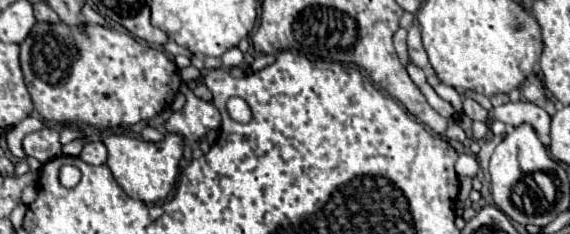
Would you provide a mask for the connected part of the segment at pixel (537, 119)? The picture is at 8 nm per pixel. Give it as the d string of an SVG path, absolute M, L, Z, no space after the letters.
M518 101L518 103L506 103L500 107L492 107L488 111L488 117L498 119L506 125L514 125L514 127L528 123L536 129L538 135L544 135L550 131L550 115L542 107L530 101Z

